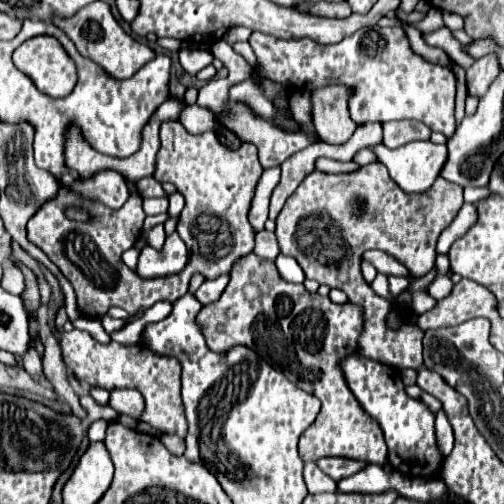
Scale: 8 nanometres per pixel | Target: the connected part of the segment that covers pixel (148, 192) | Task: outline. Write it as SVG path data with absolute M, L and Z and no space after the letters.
M146 176L146 178L138 180L138 182L136 182L136 188L138 188L138 192L140 192L140 196L142 196L142 198L166 196L166 194L164 194L164 190L162 190L162 186L160 186L160 182L156 182L152 176Z

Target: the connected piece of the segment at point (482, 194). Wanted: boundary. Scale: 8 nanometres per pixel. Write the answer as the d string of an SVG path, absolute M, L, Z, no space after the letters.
M486 186L484 188L464 188L464 202L476 204L478 200L484 200L486 196L490 196L490 190Z

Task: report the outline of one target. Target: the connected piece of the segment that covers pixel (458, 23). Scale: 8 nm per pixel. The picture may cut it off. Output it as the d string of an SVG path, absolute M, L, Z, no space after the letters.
M442 10L442 15L445 26L451 31L459 30L462 29L462 27L464 27L464 20L458 14Z

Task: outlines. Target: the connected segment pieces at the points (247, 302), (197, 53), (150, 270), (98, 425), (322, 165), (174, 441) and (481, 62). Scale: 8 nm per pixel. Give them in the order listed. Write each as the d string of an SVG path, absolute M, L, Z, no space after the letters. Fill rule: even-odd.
M248 254L234 264L234 268L230 272L230 284L226 286L226 290L222 292L222 296L216 302L202 306L202 310L196 316L196 322L204 334L210 350L226 352L228 348L232 348L236 344L246 344L254 352L260 350L258 354L270 366L274 366L276 370L286 374L286 378L292 380L302 390L312 392L316 398L320 398L320 402L322 402L320 414L316 416L314 424L300 436L298 452L300 452L302 462L312 462L312 460L320 460L326 456L340 456L340 458L352 458L352 460L362 460L362 462L380 464L380 466L386 464L386 444L382 438L382 430L362 410L362 406L350 392L346 378L342 376L342 368L340 368L340 362L346 356L354 354L354 350L358 350L358 338L364 328L362 308L358 308L356 304L350 304L350 302L336 304L328 296L324 298L320 294L310 294L302 284L284 282L276 272L274 262L262 260L256 254ZM250 286L254 286L254 290L256 290L252 296L248 296L248 292L246 292L246 288L250 288Z
M182 48L178 54L180 54L180 64L188 74L200 72L214 58L208 50L200 50L200 48Z
M178 232L170 234L162 246L162 250L154 250L152 246L146 246L140 252L136 272L142 278L158 278L158 276L168 276L176 274L184 268L188 258L188 250L178 236Z
M98 420L98 422L92 422L92 428L88 430L88 438L92 440L92 442L102 442L104 440L104 434L106 434L106 422L104 420Z
M330 158L316 160L316 170L320 170L320 172L350 172L356 168L358 168L358 164L354 164L354 162L336 162Z
M162 434L160 440L172 454L183 455L185 451L184 439L174 434Z
M482 56L478 58L468 70L466 70L466 82L468 82L468 94L470 96L484 96L488 86L496 80L502 68L498 68L496 56Z

